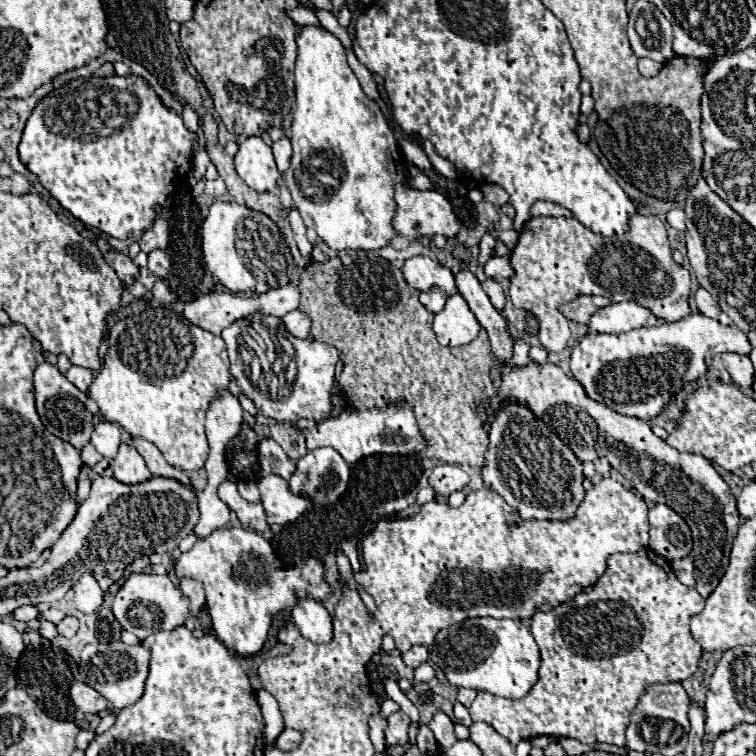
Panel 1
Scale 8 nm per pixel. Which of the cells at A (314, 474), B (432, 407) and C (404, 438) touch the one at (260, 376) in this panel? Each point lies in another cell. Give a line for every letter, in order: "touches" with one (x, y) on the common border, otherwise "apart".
A: apart
B: touches (328, 343)
C: touches (323, 420)

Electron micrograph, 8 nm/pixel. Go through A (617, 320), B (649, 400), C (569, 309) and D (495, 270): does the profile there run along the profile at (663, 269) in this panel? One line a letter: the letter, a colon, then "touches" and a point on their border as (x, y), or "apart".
A: touches (639, 303)
B: touches (675, 321)
C: touches (581, 295)
D: touches (511, 267)

